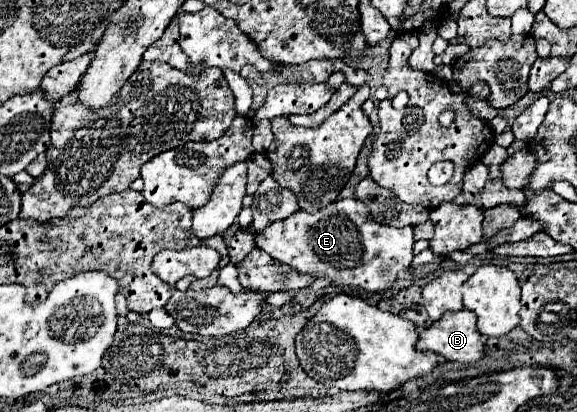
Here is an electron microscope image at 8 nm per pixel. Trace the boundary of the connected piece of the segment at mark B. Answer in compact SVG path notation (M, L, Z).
M468 309L444 313L440 321L420 333L416 349L438 353L446 361L480 361L484 357L484 341L476 329L476 315Z

